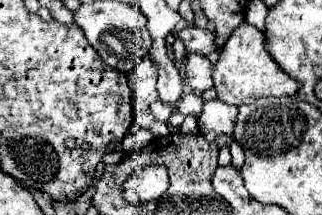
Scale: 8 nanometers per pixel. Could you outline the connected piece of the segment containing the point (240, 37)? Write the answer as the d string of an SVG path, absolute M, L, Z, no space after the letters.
M247 21L229 35L227 43L219 51L219 59L213 65L213 81L217 97L229 105L251 103L259 97L295 95L299 91L299 83L291 81L291 77L287 77L271 57L267 57L267 51L263 49L263 31L255 29Z

